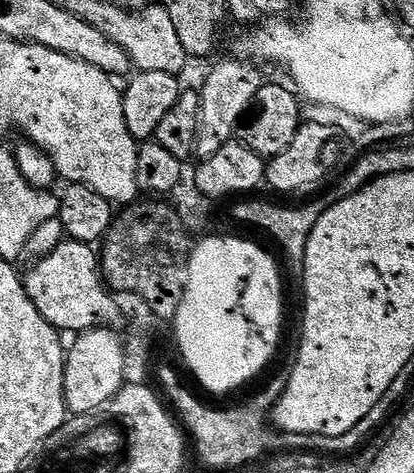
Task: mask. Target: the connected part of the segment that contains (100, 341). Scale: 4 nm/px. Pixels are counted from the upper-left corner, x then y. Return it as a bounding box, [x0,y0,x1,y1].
[63,327,124,417]

